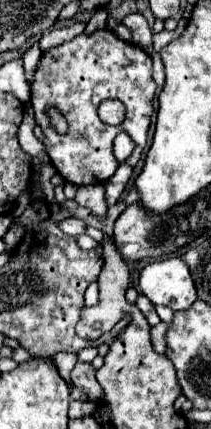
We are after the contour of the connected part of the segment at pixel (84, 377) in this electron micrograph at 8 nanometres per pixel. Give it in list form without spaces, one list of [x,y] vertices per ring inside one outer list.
[[[75,364],[73,372],[71,372],[71,380],[73,380],[73,386],[81,386],[89,392],[89,400],[91,402],[101,402],[103,400],[103,390],[95,378],[95,368],[91,364]]]

